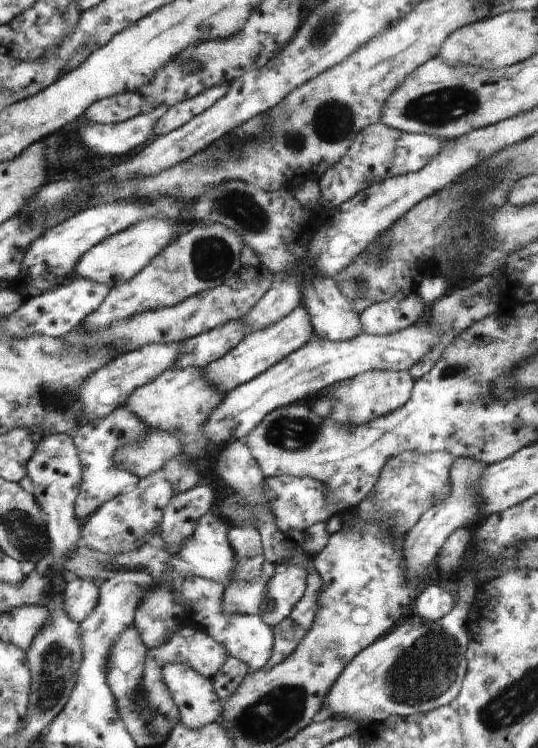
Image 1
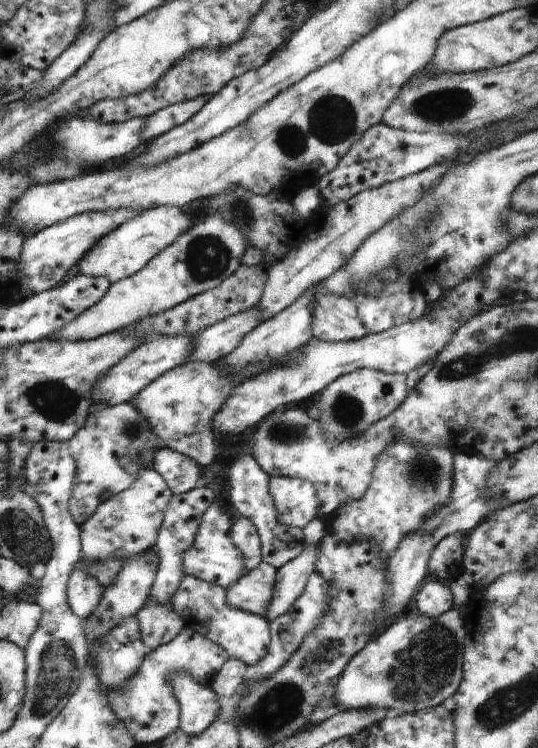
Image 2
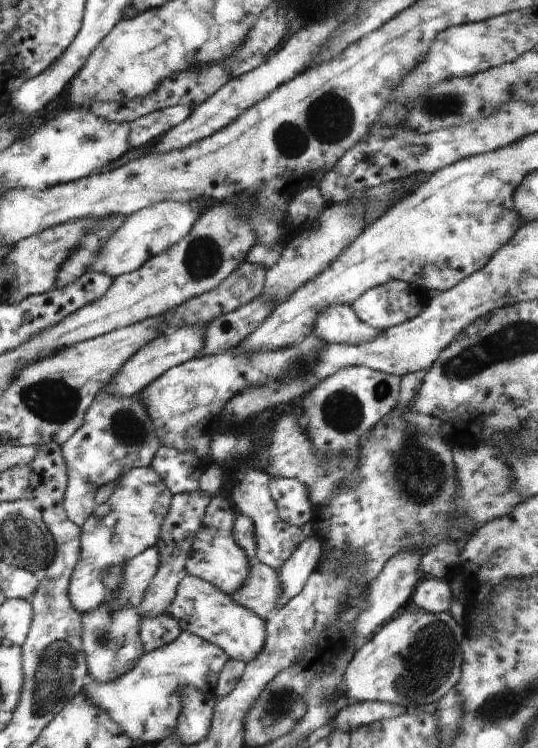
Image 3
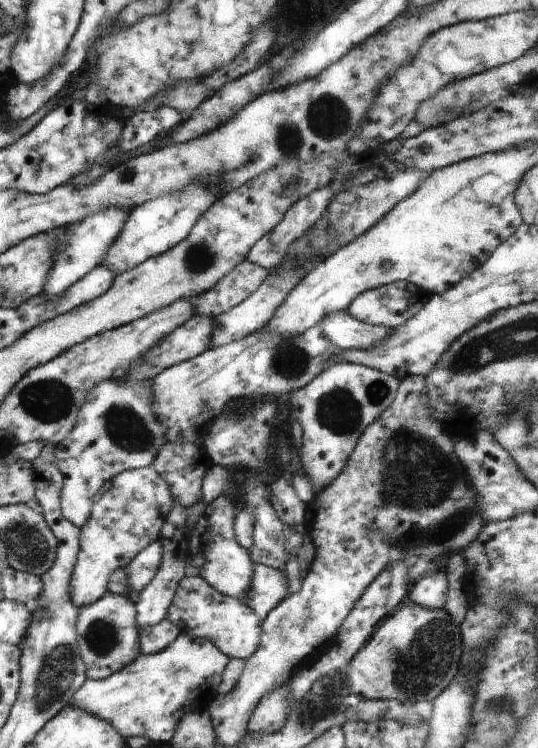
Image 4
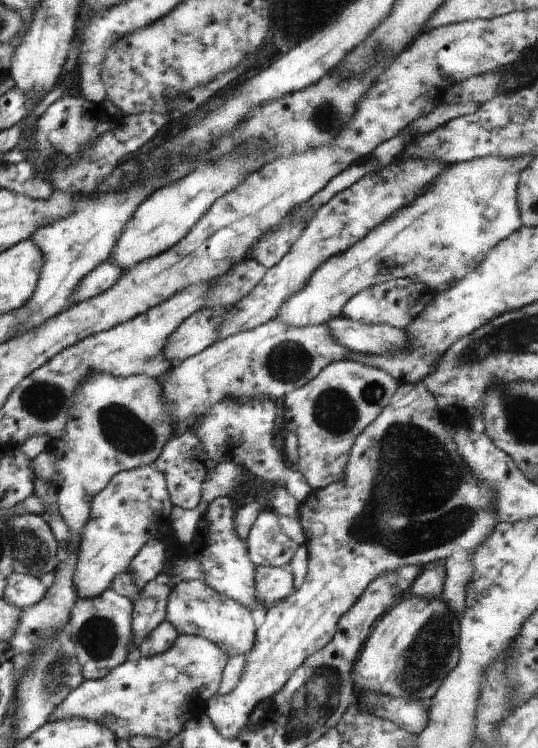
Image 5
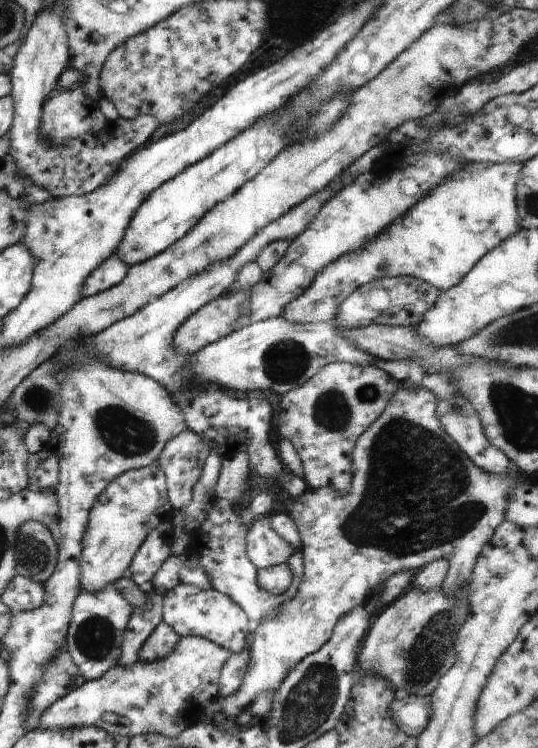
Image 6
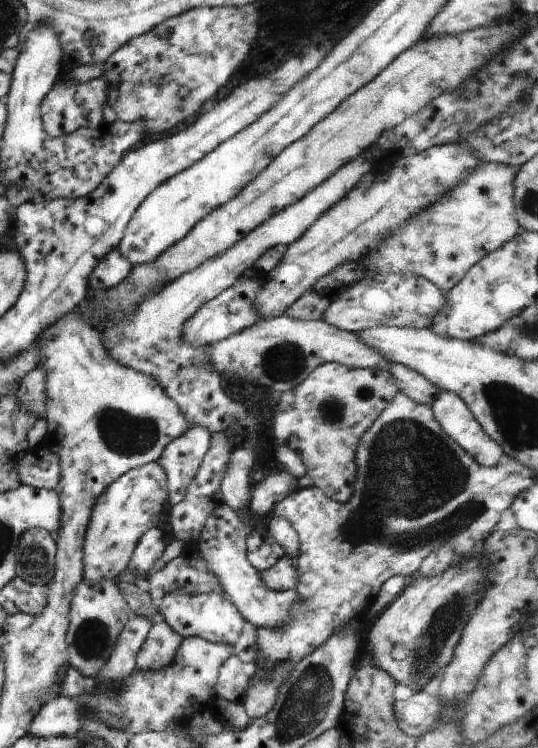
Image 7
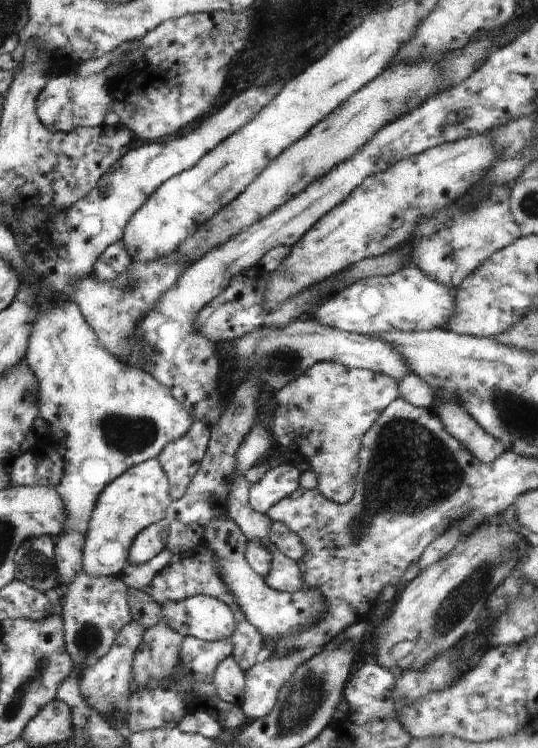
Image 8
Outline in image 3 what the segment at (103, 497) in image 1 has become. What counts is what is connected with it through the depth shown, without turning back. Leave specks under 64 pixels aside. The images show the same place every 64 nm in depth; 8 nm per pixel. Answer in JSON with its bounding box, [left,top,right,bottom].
[61,388,161,527]

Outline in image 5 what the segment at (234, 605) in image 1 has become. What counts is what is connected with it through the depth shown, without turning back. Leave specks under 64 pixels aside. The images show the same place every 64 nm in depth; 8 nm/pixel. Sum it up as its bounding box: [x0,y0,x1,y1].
[255,567,295,609]

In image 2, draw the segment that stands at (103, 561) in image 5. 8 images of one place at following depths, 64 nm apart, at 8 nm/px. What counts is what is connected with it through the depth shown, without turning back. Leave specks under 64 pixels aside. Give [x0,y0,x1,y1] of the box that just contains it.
[67,469,173,620]

